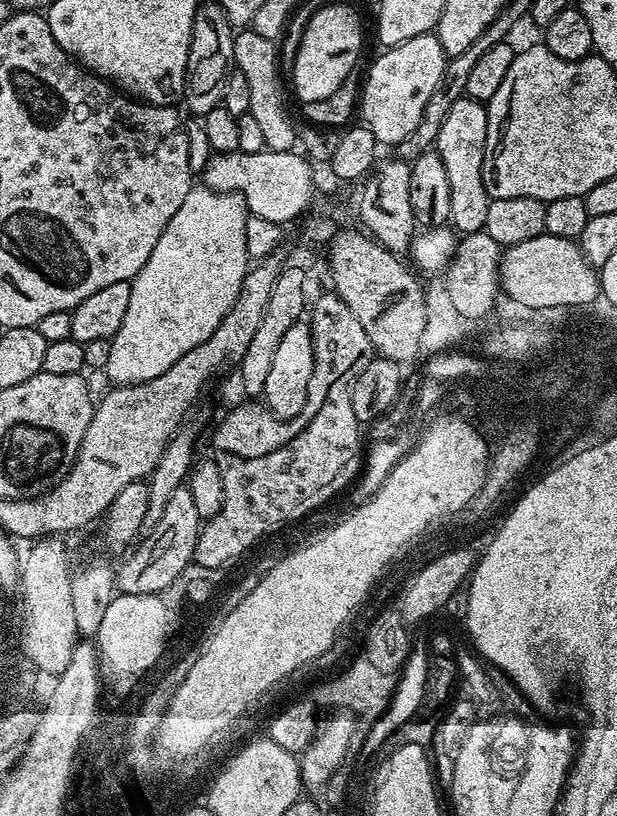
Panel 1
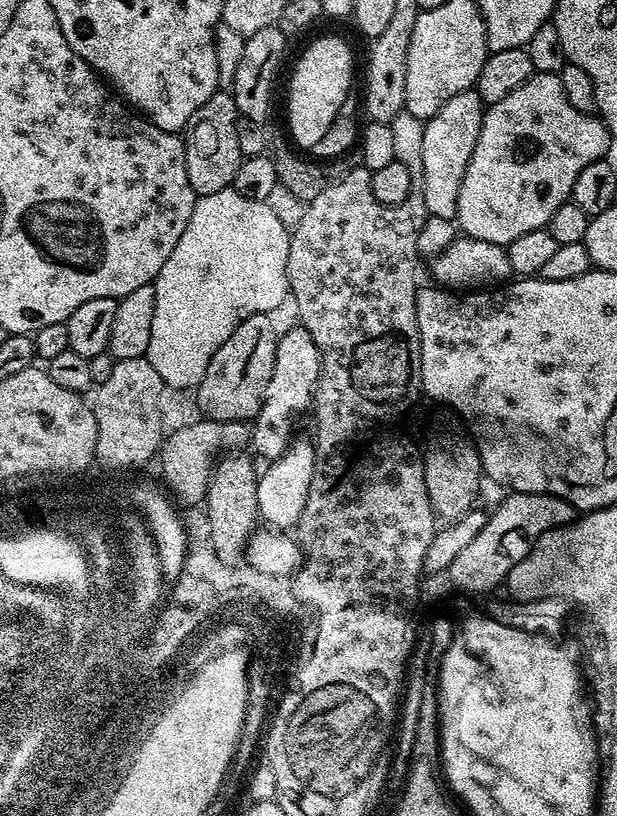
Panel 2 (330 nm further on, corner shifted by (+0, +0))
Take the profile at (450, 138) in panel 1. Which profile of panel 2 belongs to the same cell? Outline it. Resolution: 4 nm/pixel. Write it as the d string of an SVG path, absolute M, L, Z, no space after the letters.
M474 90L454 94L438 114L424 121L422 134L422 186L419 192L424 199L428 215L456 220L458 210L458 190L462 190L462 178L466 178L466 166L470 166L470 154L478 146L478 134L486 105Z

